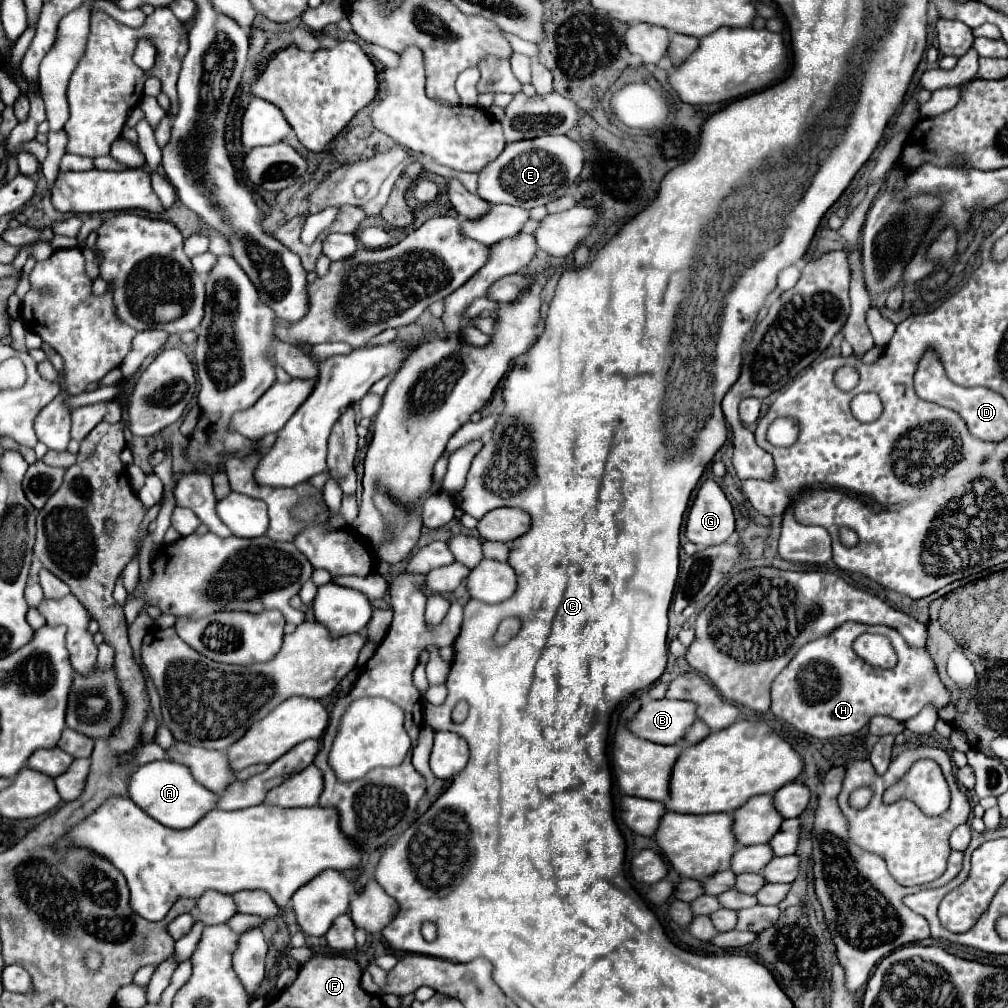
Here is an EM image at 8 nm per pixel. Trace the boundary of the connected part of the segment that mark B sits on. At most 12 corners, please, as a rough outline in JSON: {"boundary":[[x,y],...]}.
{"boundary":[[650,700],[628,730],[678,744],[696,720],[696,704]]}

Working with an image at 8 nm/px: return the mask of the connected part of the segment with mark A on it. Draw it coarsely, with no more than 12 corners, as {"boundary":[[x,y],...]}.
{"boundary":[[166,758],[138,766],[128,796],[176,830],[214,810],[218,796]]}

